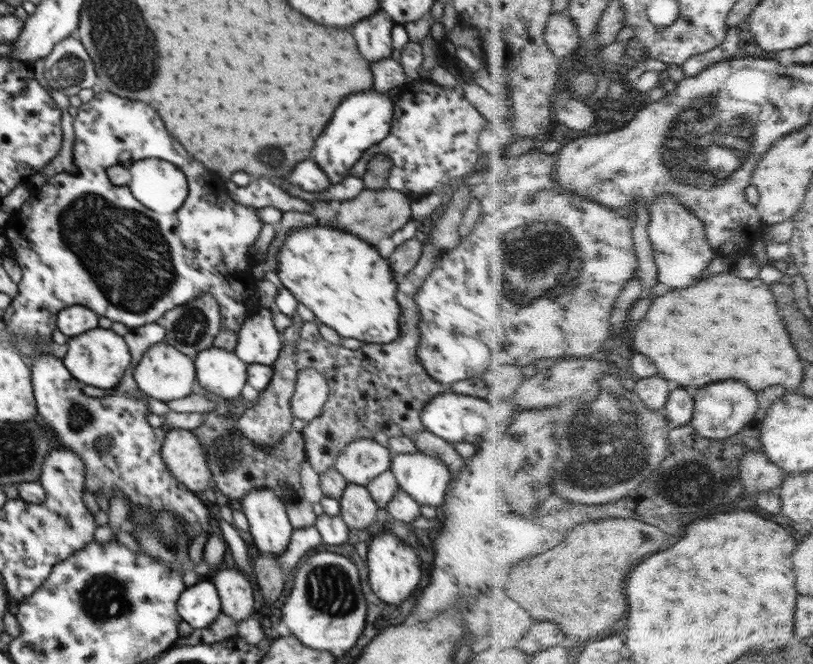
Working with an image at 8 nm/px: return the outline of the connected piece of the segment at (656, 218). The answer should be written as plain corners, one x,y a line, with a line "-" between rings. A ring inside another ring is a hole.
667,192
651,206
649,233
659,266
659,279
672,288
690,288
706,275
708,266
717,257
709,239
705,222
690,210
675,192

